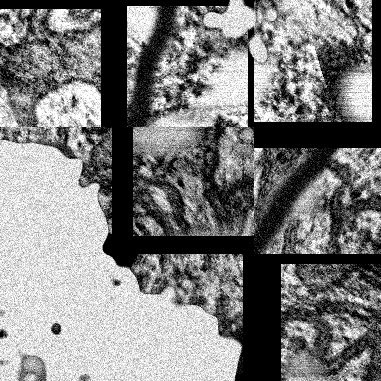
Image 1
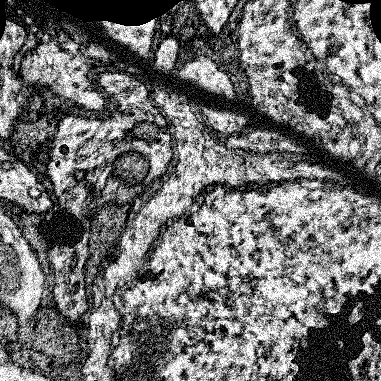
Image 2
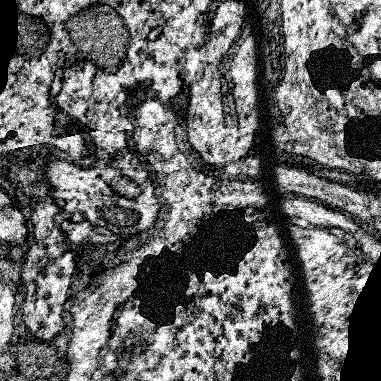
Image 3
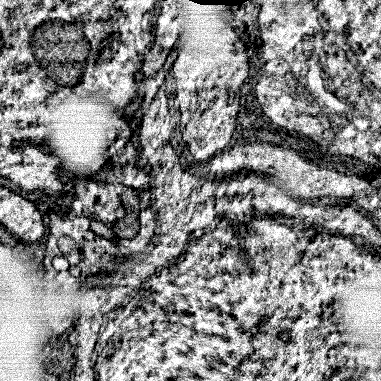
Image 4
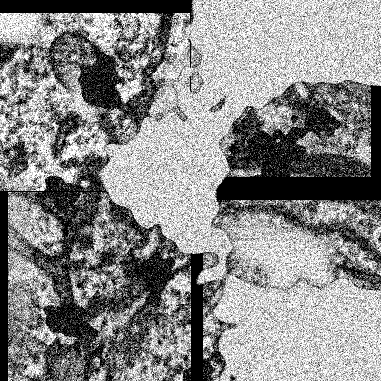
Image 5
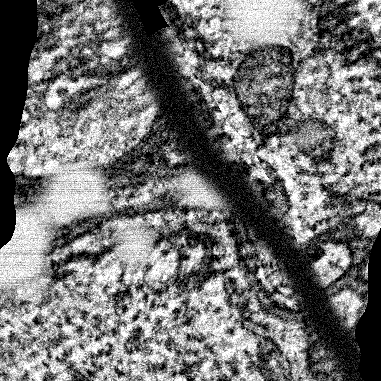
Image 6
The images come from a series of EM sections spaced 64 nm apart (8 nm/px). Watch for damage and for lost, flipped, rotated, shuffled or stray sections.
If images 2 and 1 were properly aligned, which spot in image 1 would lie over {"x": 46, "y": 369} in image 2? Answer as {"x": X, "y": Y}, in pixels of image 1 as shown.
{"x": 38, "y": 88}

